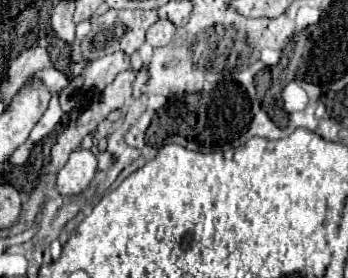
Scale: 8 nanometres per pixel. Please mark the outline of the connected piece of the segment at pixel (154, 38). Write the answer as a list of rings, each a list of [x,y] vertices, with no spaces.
[[[158,19],[146,33],[146,41],[152,47],[164,47],[166,43],[170,43],[170,39],[174,37],[176,27],[168,21],[168,19]]]

